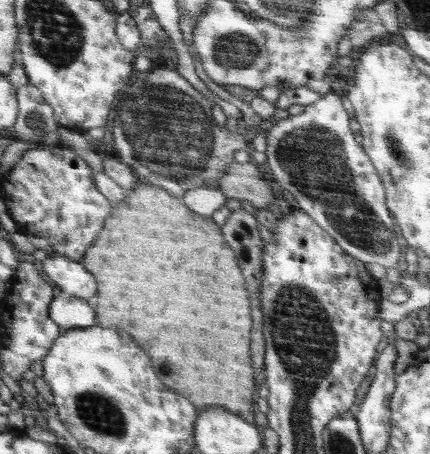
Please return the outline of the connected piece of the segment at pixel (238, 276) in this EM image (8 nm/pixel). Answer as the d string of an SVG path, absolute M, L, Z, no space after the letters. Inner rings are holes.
M139 183L127 191L126 200L115 204L107 224L106 230L102 232L102 238L98 238L98 242L86 252L84 266L90 266L90 272L96 274L100 284L106 284L106 286L122 284L126 288L100 288L100 298L98 298L100 300L100 308L98 308L100 324L110 326L110 328L116 326L122 330L130 330L130 334L134 334L134 338L138 338L138 342L142 342L142 348L150 350L150 358L154 358L154 366L158 366L158 374L162 374L162 382L166 382L166 386L170 386L172 390L186 394L186 398L190 398L190 402L194 402L194 406L198 406L198 410L206 410L206 406L226 406L229 411L250 416L253 419L255 412L258 411L259 395L258 370L254 370L252 362L250 362L252 316L250 316L250 306L248 306L248 292L244 288L244 278L236 264L234 252L230 250L230 246L224 240L225 231L222 230L222 226L218 226L218 222L215 222L212 216L202 216L202 214L191 211L180 197L171 195L162 186ZM118 294L124 294L120 298L126 298L126 304L116 304ZM190 356L194 356L194 366L190 366L190 362L188 362Z

